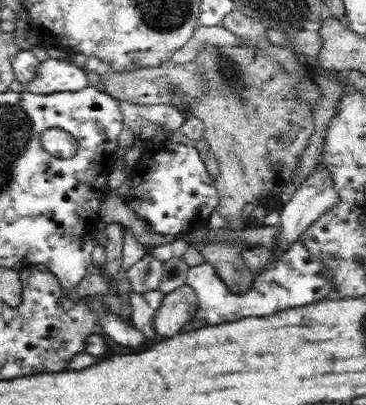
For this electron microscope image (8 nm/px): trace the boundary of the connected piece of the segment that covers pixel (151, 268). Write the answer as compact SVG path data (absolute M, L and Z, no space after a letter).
M147 253L127 271L133 293L157 290L163 276L163 263Z

